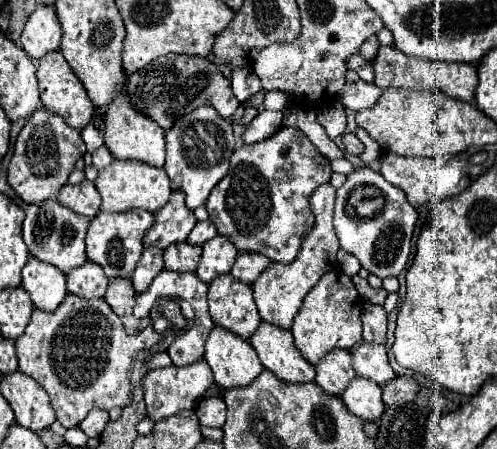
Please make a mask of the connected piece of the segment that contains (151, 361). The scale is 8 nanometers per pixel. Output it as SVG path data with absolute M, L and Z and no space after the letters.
M155 352L155 354L149 354L147 358L147 368L165 368L165 366L171 366L171 358L167 352Z

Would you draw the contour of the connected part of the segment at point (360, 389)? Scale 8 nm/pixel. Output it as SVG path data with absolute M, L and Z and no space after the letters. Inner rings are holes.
M355 376L349 382L349 388L345 388L341 398L349 412L361 420L377 422L385 410L385 404L381 400L381 386L373 384L371 380L363 380L361 376Z

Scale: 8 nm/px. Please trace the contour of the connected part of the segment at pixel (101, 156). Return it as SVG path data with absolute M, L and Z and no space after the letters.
M101 146L101 148L97 148L97 150L93 152L93 166L95 166L97 170L105 168L105 164L111 164L111 160L113 160L113 156L111 156L109 148L105 148L105 146Z

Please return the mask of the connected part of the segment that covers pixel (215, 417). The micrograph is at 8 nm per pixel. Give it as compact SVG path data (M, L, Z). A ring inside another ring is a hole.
M205 398L197 404L195 414L203 426L223 426L227 406L221 398Z

